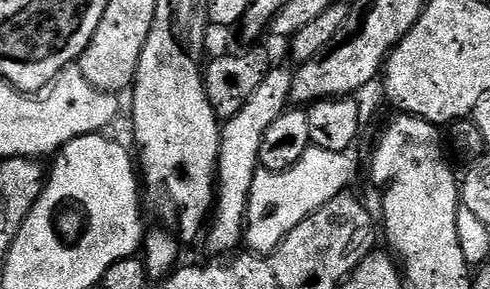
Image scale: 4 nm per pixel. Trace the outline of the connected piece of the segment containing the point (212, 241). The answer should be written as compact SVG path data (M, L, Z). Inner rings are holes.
M273 68L257 84L253 96L245 103L245 108L237 112L237 116L226 119L221 126L219 140L219 165L217 167L217 189L213 209L209 214L209 225L205 230L207 246L215 254L226 255L240 249L245 238L245 223L247 220L247 205L251 181L256 170L260 169L259 149L261 140L265 140L265 128L277 120L291 102L292 71ZM239 246L239 247L238 247ZM226 250L231 250L227 251Z

